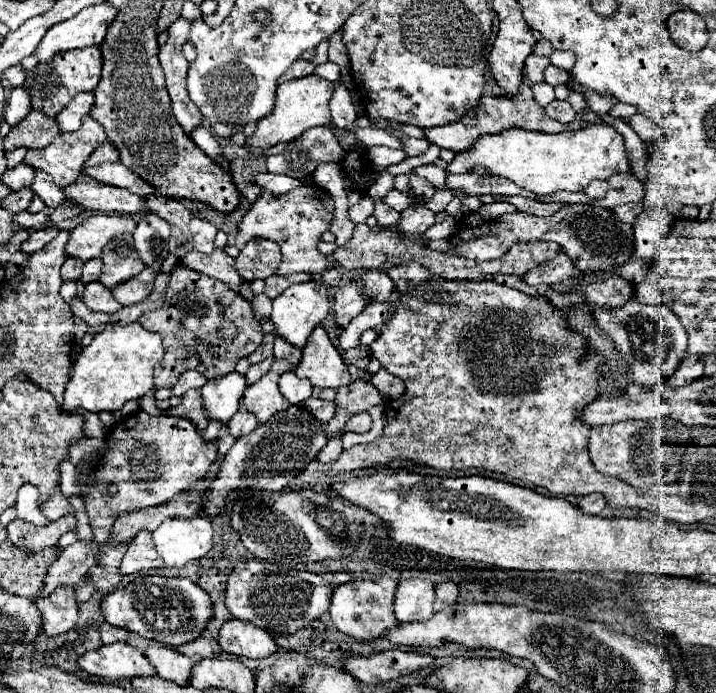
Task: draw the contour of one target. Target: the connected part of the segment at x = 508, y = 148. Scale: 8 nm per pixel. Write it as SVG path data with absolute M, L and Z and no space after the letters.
M607 123L561 133L527 129L507 129L497 135L487 133L481 135L471 149L455 153L453 173L467 173L475 167L485 167L491 175L505 177L537 195L583 191L593 179L609 179L615 173L629 173L623 137Z

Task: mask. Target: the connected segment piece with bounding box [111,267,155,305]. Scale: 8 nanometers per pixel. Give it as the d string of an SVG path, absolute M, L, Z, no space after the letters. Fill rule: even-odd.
M145 267L143 273L115 287L111 293L121 305L135 305L145 297L149 297L149 293L153 291L153 279L155 279L155 273L149 267Z

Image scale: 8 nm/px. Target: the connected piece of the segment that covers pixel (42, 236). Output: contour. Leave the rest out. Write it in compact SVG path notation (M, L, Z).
M47 227L47 229L41 229L41 231L31 231L25 245L21 245L21 251L31 255L31 253L39 251L43 245L51 243L51 239L55 239L57 235L59 235L59 229L53 229L53 227Z

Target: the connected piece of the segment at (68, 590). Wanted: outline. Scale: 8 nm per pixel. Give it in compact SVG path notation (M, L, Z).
M59 587L51 597L37 601L43 617L43 633L47 637L57 637L67 633L77 623L77 601L73 587Z

